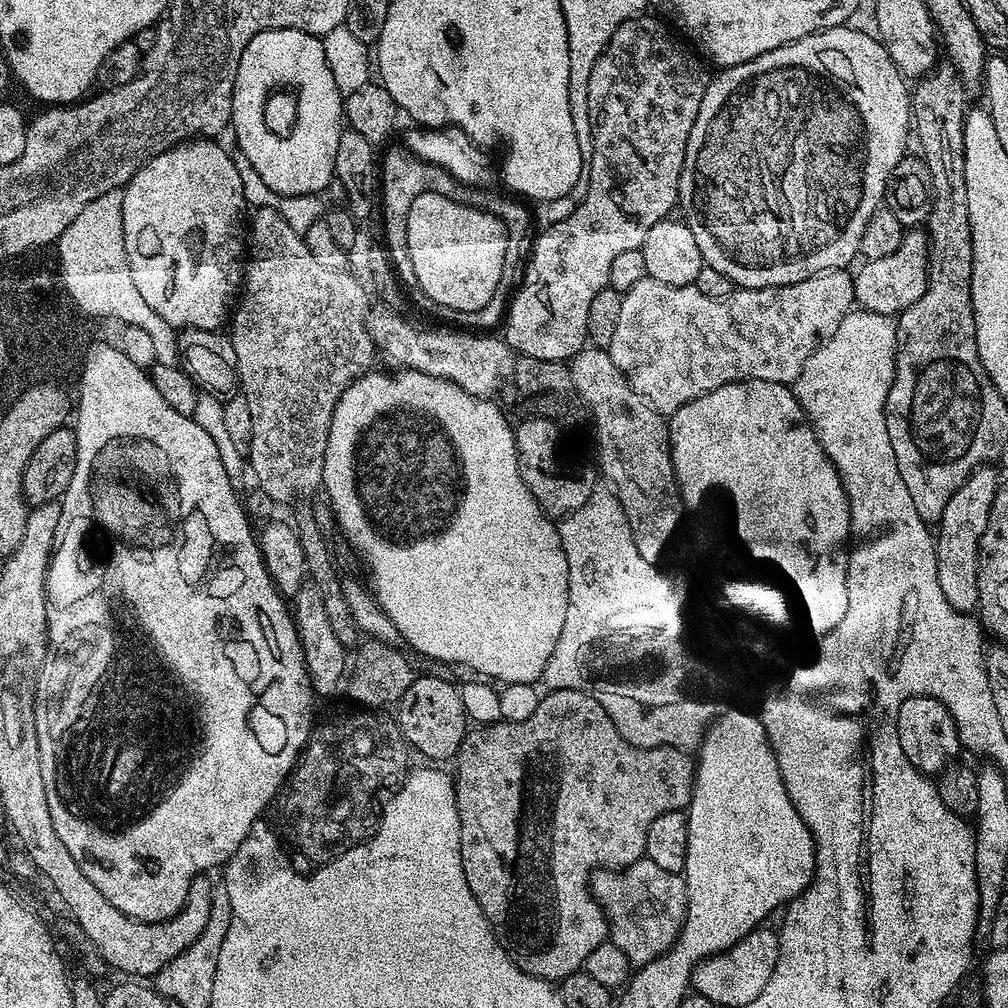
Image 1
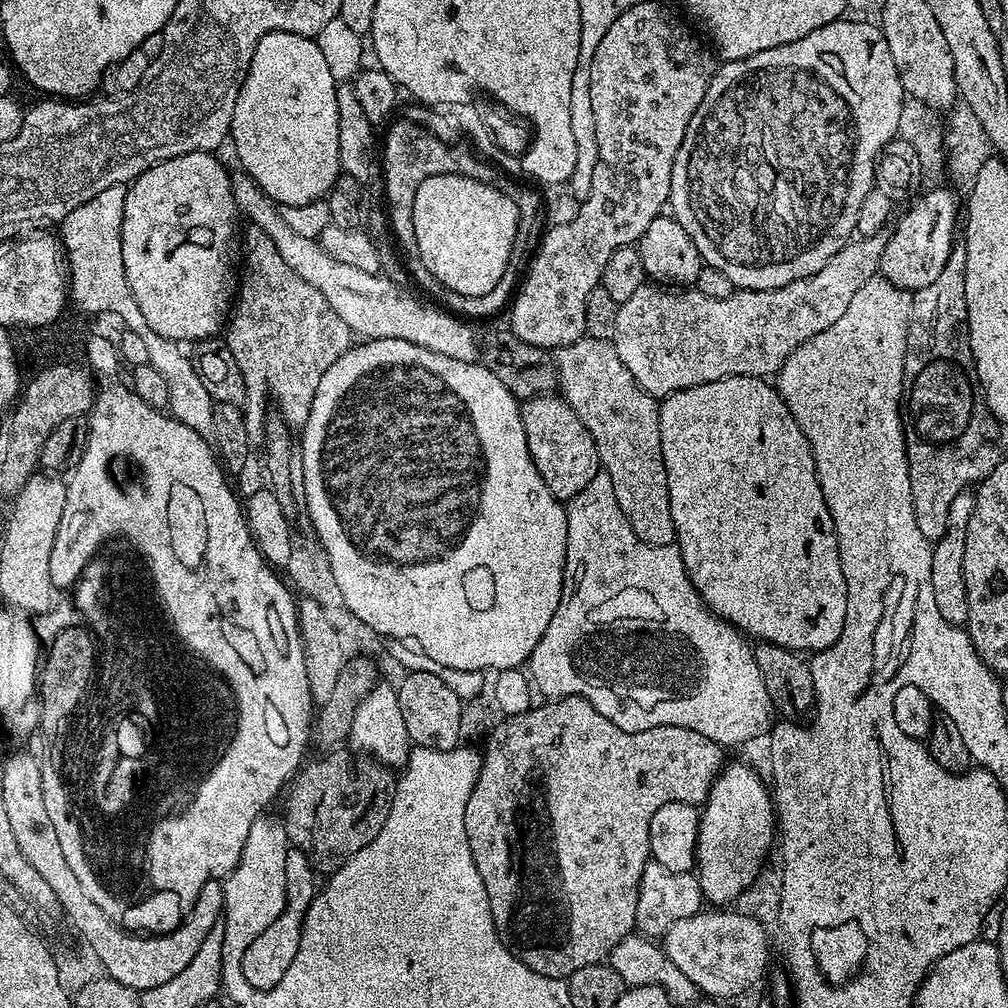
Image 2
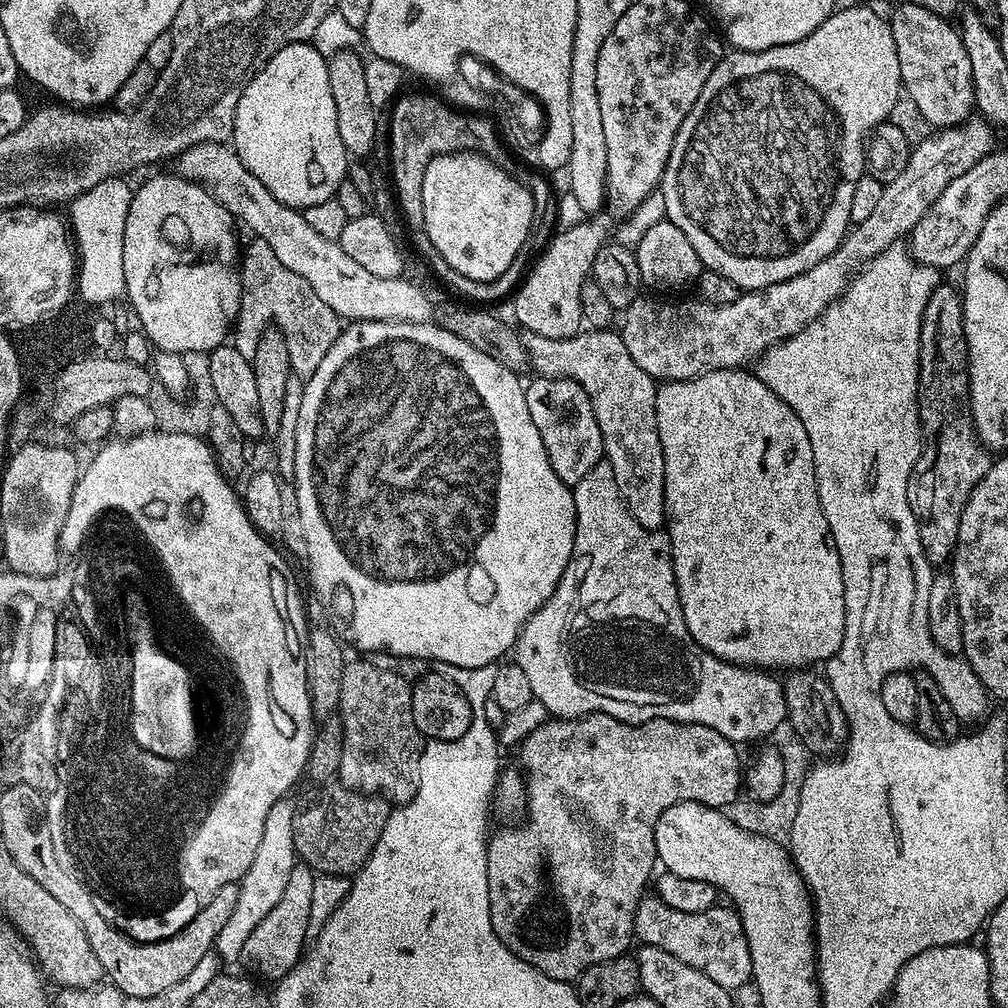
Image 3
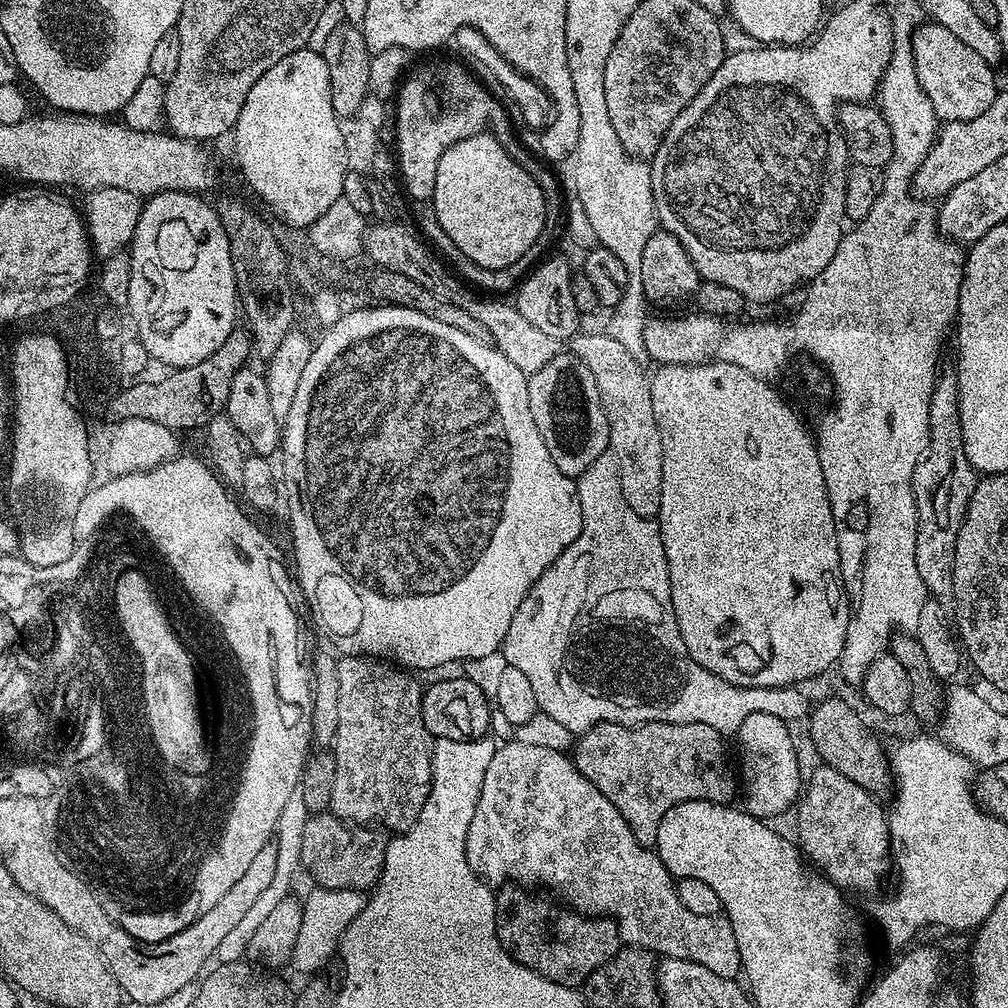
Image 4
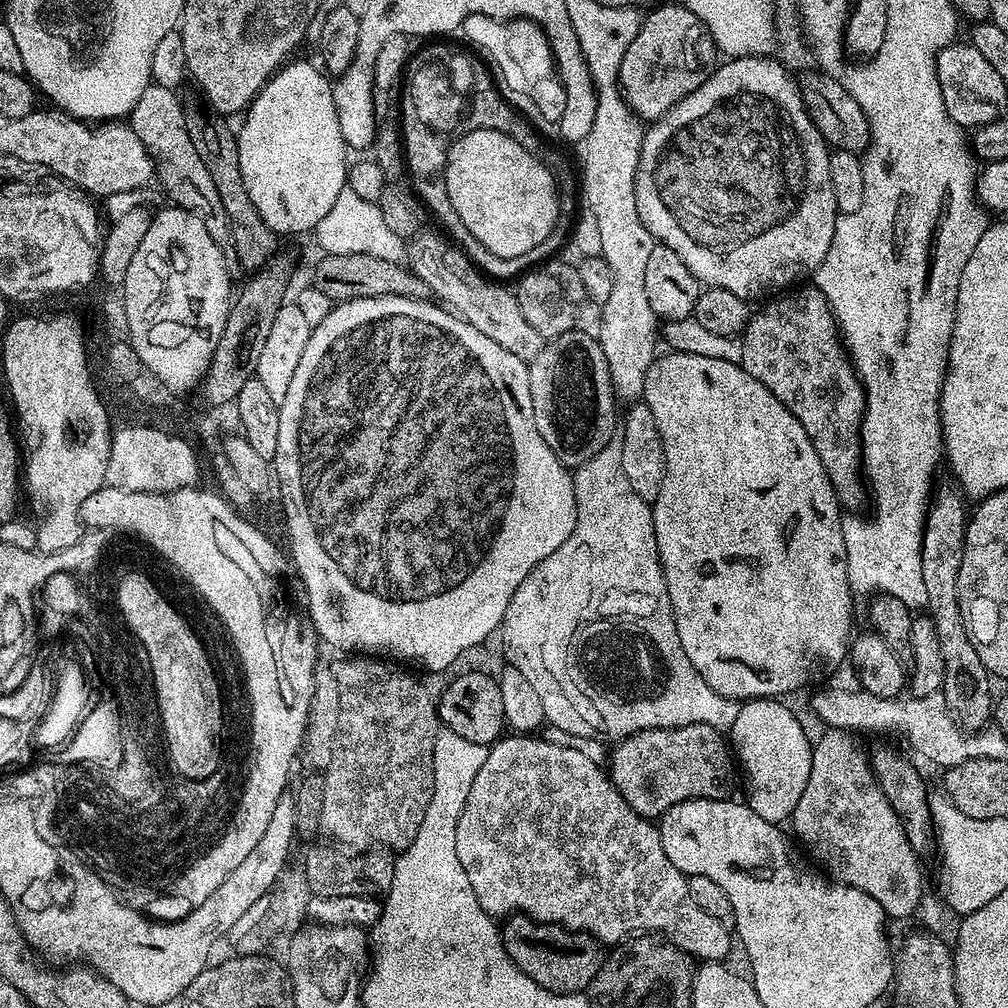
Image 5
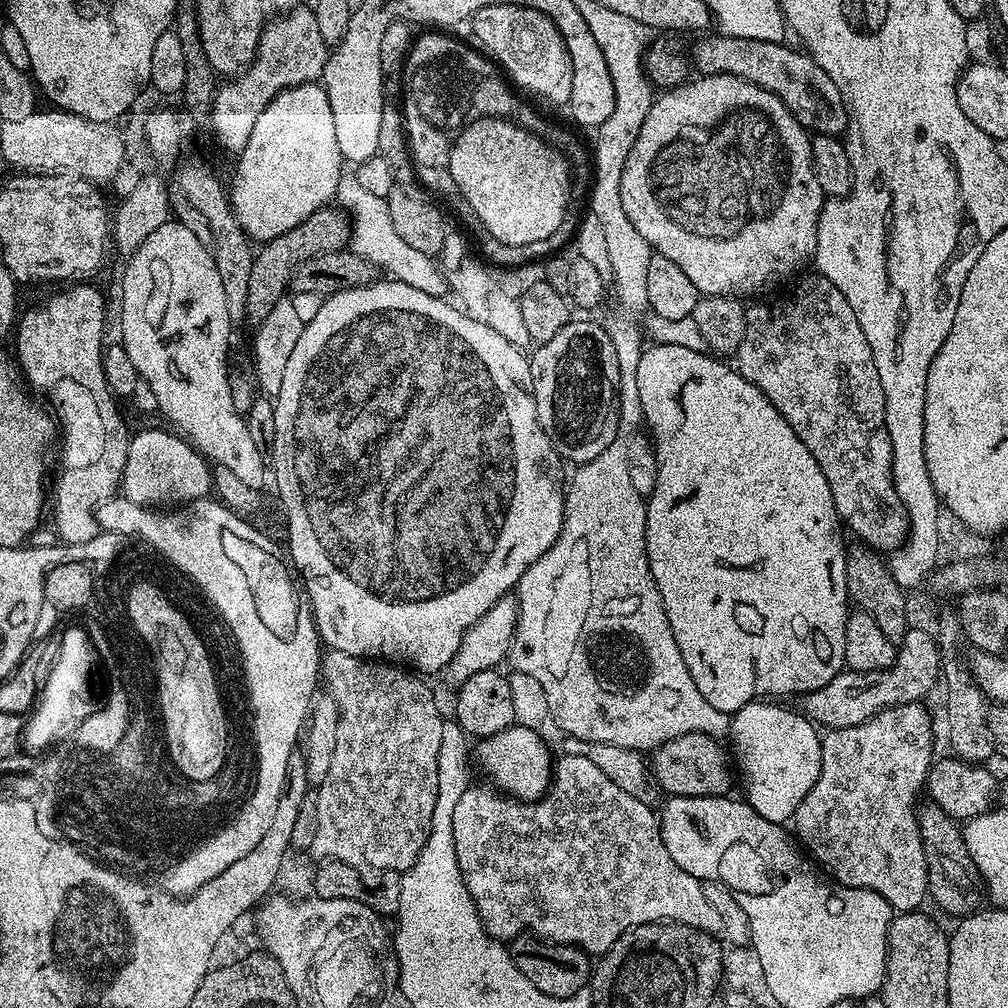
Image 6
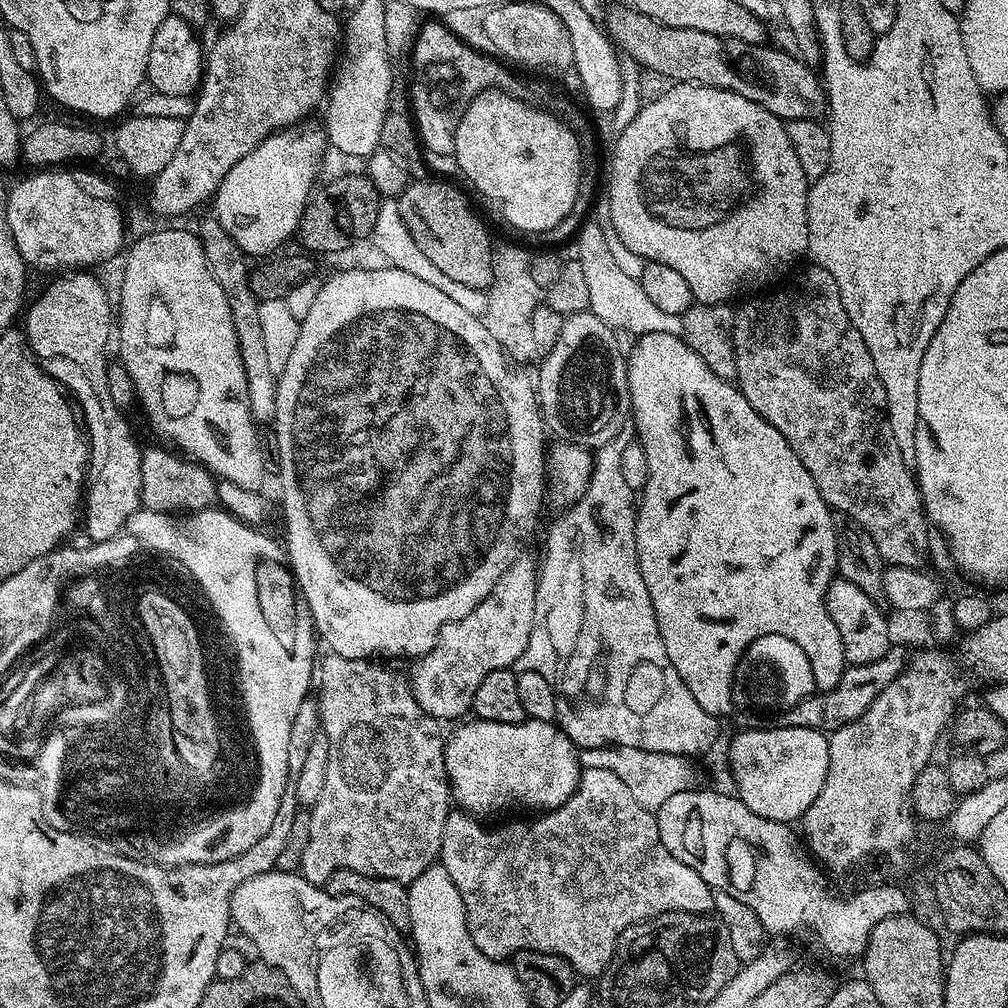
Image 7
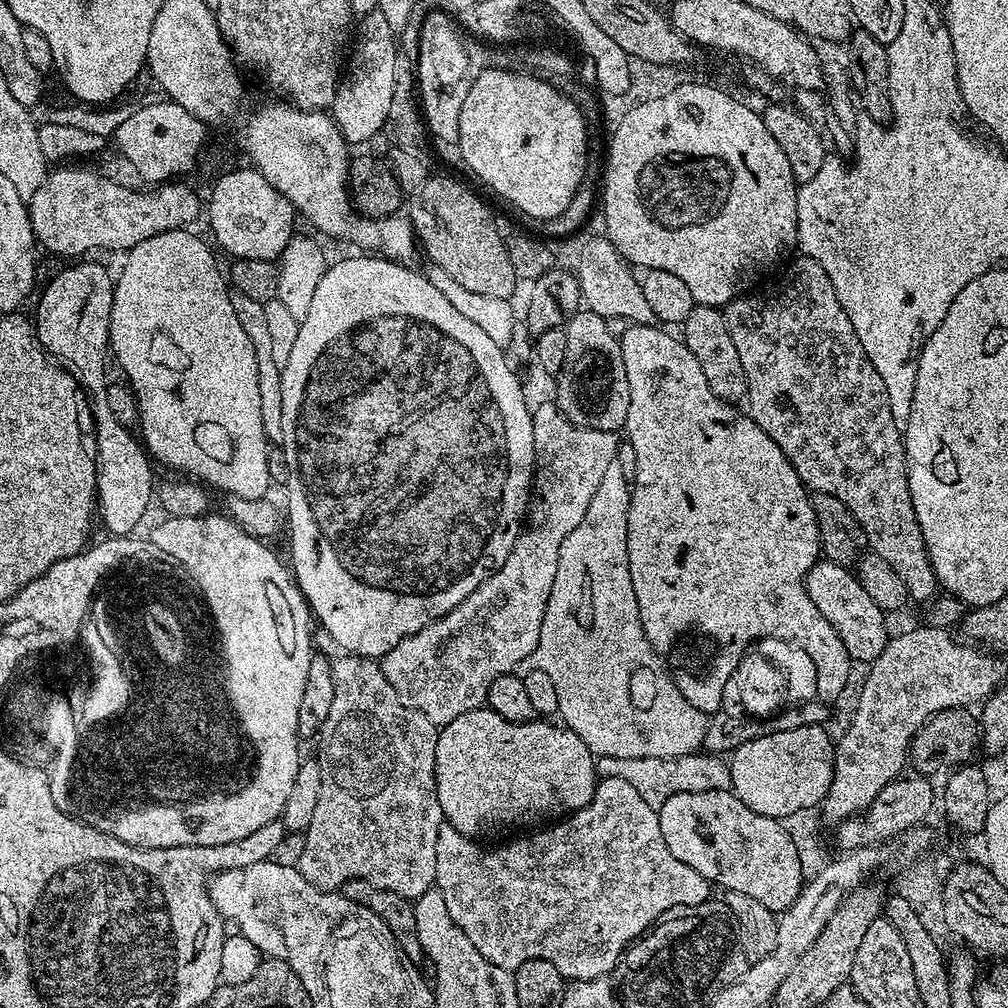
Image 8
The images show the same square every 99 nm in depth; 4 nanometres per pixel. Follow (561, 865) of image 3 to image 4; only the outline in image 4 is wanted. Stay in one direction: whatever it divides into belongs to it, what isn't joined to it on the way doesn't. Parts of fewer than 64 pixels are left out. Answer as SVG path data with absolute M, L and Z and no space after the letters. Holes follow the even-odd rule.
M654 722L642 724L640 727L616 724L596 724L587 729L575 741L574 759L578 770L626 818L628 825L634 830L634 838L640 844L655 845L658 826L662 826L662 817L666 810L691 800L709 800L715 804L731 805L738 796L738 772L734 760L728 757L728 748L724 745L725 737L714 726L705 724L671 724L670 722ZM504 886L495 893L498 938L504 949L522 966L542 974L542 978L550 978L550 982L579 989L588 981L590 974L594 974L594 970L598 970L619 954L622 941L616 921L603 916L585 916L575 910L569 910L555 899L547 900L546 897L535 896L532 892L535 891L524 886Z

